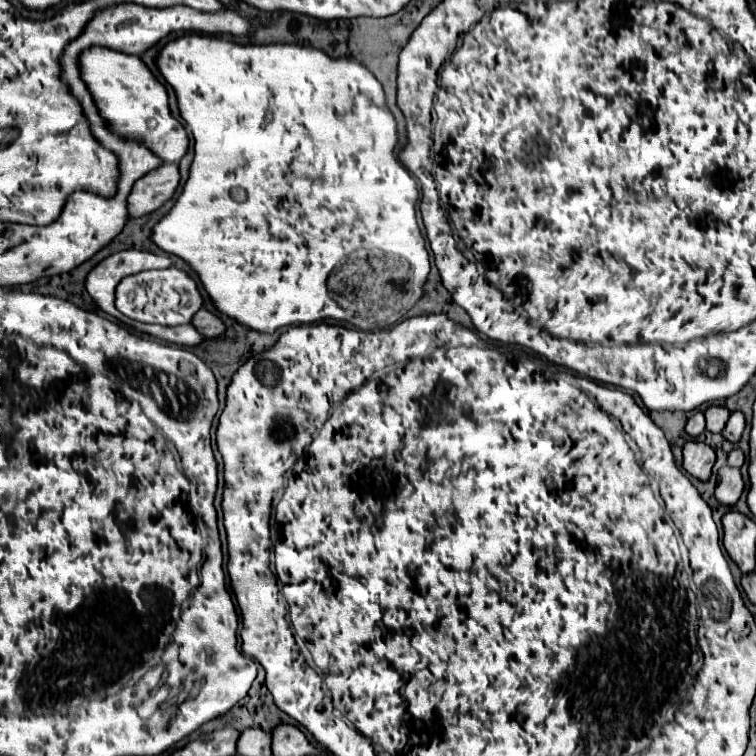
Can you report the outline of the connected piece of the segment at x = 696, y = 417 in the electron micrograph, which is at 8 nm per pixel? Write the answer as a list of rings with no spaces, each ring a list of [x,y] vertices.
[[[695,412],[695,414],[687,420],[685,430],[687,430],[687,434],[689,434],[689,436],[697,438],[697,436],[705,430],[705,416],[703,416],[703,412]]]

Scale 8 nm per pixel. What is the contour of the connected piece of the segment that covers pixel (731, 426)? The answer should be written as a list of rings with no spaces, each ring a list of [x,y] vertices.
[[[733,412],[725,430],[723,430],[723,436],[731,442],[739,442],[739,438],[743,434],[743,428],[745,428],[745,416],[741,412]]]

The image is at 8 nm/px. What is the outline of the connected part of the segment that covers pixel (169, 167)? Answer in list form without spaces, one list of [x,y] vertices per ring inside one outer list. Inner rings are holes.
[[[177,162],[163,164],[161,168],[151,170],[143,178],[139,178],[129,194],[129,214],[137,218],[161,208],[177,192],[179,180],[181,174]]]

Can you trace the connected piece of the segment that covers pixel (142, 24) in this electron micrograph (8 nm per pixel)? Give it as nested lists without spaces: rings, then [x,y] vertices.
[[[139,4],[111,6],[103,12],[99,12],[85,26],[83,34],[65,48],[65,54],[61,58],[63,80],[69,84],[71,92],[79,96],[77,100],[81,102],[87,118],[95,120],[95,116],[99,116],[99,112],[97,112],[97,104],[93,104],[93,96],[89,96],[89,88],[85,88],[85,82],[81,80],[81,66],[79,66],[81,52],[89,50],[91,46],[107,46],[107,48],[119,48],[119,52],[139,56],[143,52],[147,52],[151,46],[155,46],[161,38],[169,36],[171,32],[179,32],[179,30],[203,32],[203,34],[231,34],[231,36],[253,36],[255,34],[253,24],[249,24],[237,12],[209,14],[209,12],[193,10],[189,6],[173,6],[173,8],[147,8],[147,6],[139,6]]]

